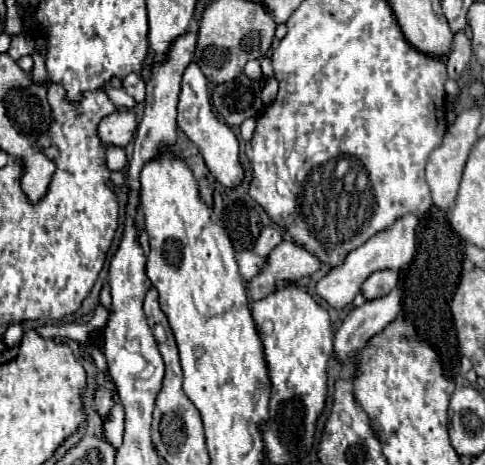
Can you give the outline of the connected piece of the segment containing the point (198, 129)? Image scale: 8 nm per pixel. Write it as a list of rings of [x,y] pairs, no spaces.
[[[191,63],[183,75],[183,89],[179,95],[179,115],[177,115],[177,125],[179,129],[197,145],[209,173],[225,187],[225,189],[235,189],[243,177],[245,171],[239,163],[239,141],[235,133],[225,125],[219,123],[217,117],[211,111],[209,105],[209,93],[207,93],[207,77],[201,73],[201,69]]]

